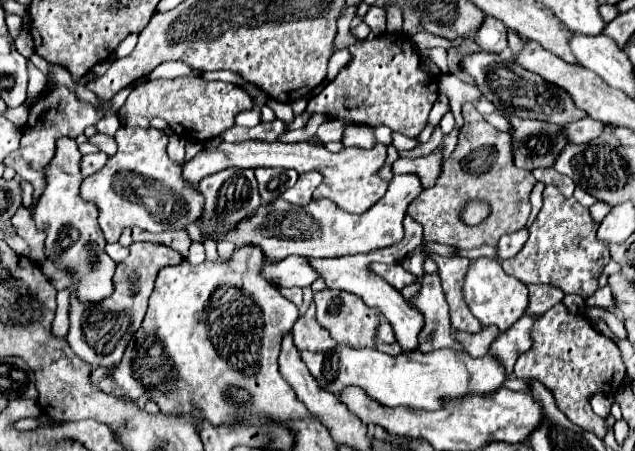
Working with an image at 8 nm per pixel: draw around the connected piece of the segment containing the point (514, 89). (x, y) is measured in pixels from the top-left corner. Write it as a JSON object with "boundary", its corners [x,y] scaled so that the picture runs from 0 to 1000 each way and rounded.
{"boundary":[[[748,118],[732,126],[726,149],[754,184],[751,193],[757,197],[757,206],[795,251],[808,251],[820,264],[852,264],[877,277],[893,277],[921,259],[921,251],[915,251],[915,242],[909,242],[902,224],[896,224],[896,211],[887,197],[855,180],[849,166],[824,153],[814,140],[792,140],[789,122]]]}

